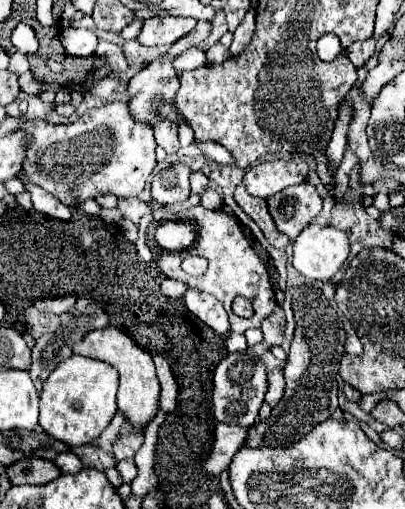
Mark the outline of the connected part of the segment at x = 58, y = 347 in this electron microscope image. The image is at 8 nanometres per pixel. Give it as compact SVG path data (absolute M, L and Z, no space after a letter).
M79 298L77 304L73 306L73 310L61 316L61 326L59 326L57 332L43 334L41 338L37 338L37 344L33 348L33 364L31 364L31 370L29 370L31 380L35 382L35 388L41 392L41 384L51 374L51 370L63 358L73 356L73 344L75 342L79 342L87 332L99 330L99 328L105 328L105 326L107 326L107 312L95 300L91 300L91 298Z

